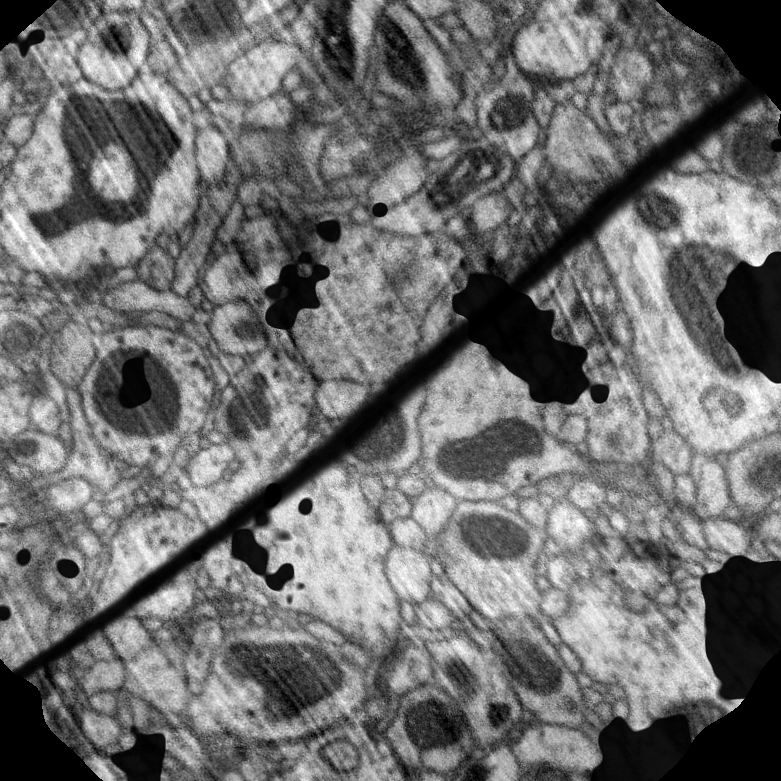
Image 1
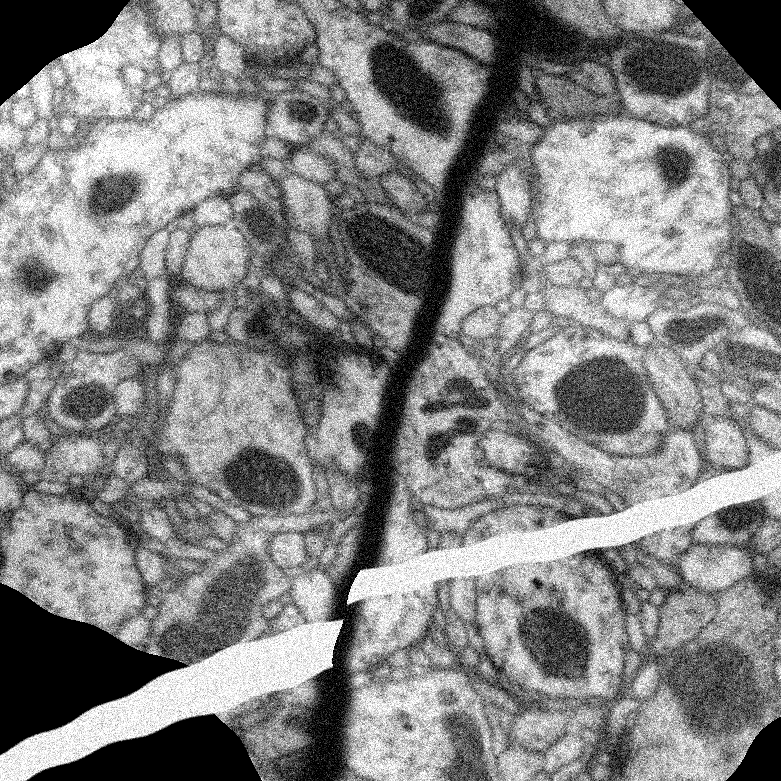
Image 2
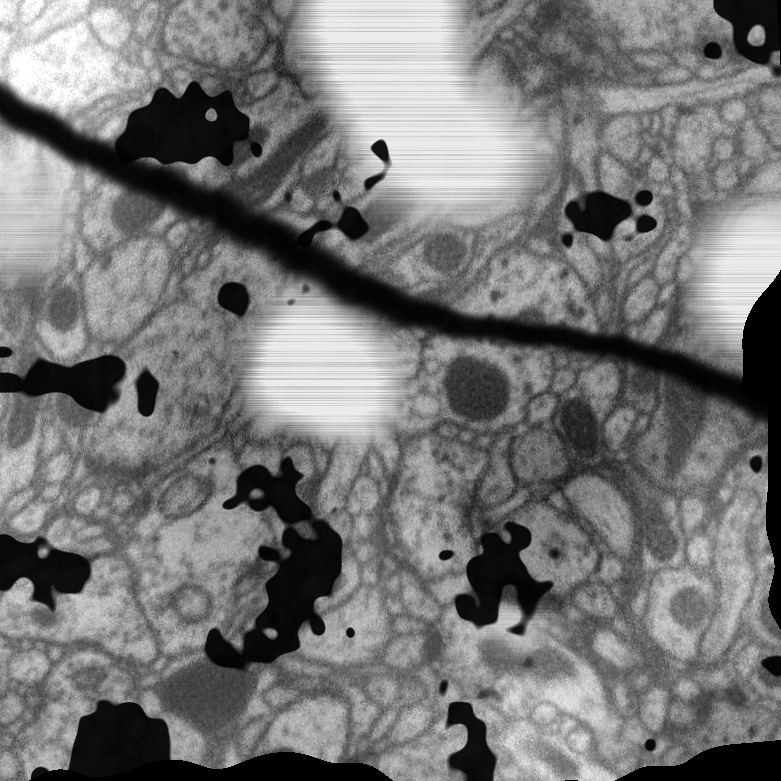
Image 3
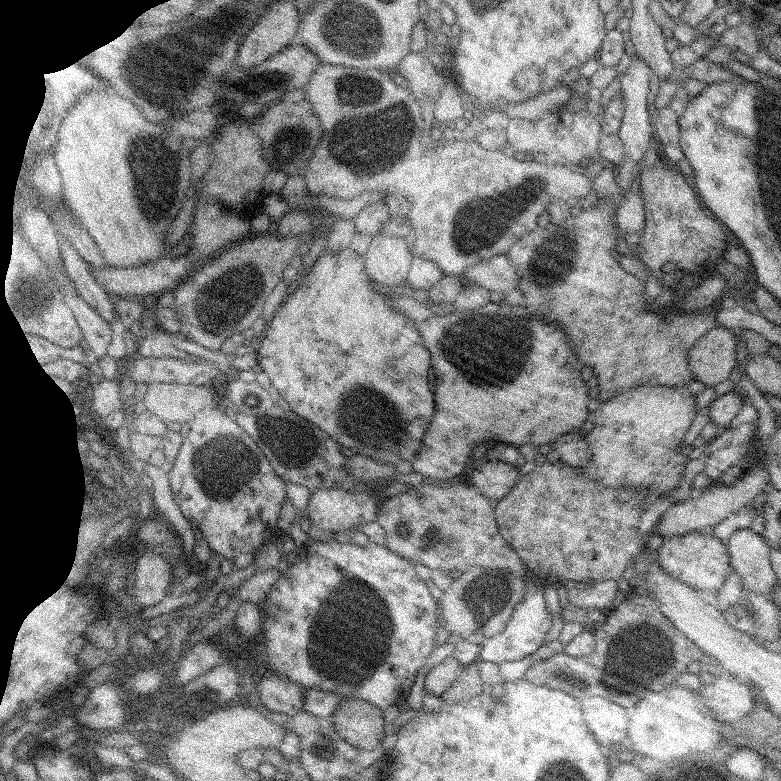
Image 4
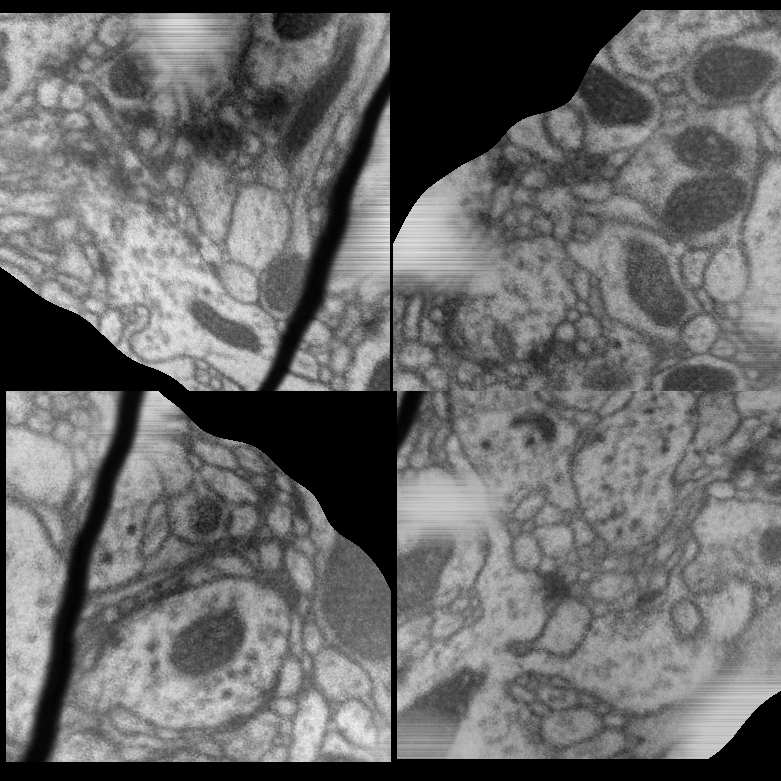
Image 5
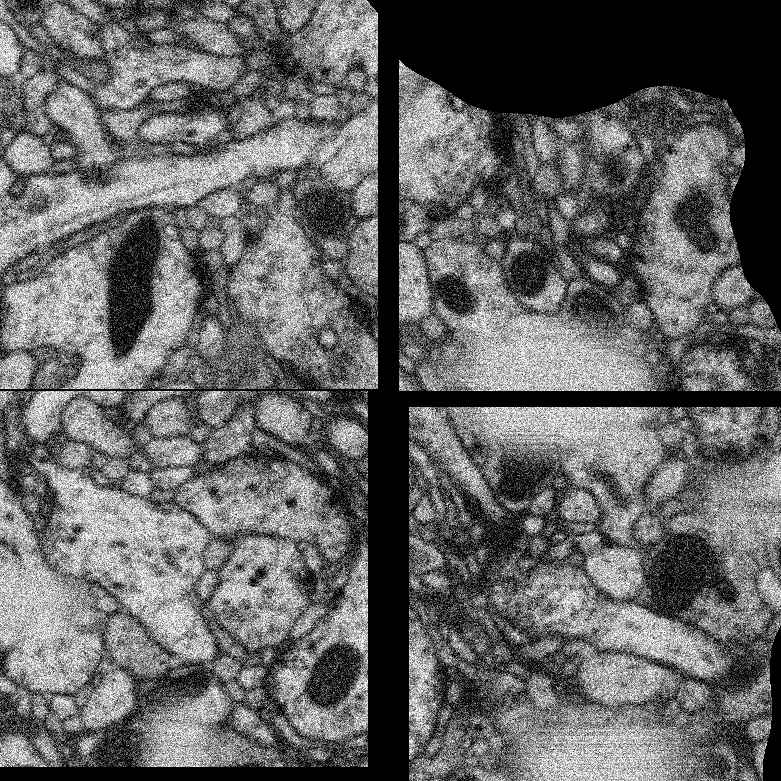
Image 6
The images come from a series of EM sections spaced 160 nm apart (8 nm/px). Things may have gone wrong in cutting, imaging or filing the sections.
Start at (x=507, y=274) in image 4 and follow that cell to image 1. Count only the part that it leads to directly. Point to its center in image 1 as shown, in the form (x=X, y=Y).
(x=431, y=512)

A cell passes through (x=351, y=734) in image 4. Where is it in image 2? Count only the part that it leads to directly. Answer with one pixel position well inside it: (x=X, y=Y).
(x=678, y=390)

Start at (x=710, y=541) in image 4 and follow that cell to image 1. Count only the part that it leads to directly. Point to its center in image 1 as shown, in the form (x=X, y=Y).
(x=399, y=181)

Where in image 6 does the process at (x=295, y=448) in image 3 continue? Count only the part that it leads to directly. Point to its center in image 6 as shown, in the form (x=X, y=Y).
(x=168, y=416)

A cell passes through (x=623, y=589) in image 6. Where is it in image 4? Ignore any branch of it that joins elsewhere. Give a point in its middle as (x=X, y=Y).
(x=390, y=262)

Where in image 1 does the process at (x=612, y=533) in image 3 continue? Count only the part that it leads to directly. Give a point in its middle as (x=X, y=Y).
(x=46, y=415)

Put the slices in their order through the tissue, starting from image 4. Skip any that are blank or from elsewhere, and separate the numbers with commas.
4, 1, 2, 5, 6, 3

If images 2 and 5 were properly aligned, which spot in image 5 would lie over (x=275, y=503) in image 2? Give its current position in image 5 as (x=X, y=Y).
(x=690, y=377)

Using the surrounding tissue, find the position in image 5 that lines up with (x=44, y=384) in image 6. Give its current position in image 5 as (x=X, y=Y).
(x=566, y=691)

